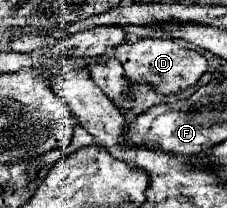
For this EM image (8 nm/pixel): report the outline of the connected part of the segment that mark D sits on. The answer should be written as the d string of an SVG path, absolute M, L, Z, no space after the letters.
M139 39L135 43L121 43L113 55L121 61L125 77L135 83L149 83L163 95L179 93L197 83L197 79L209 71L205 57L189 47L181 47L171 39Z

